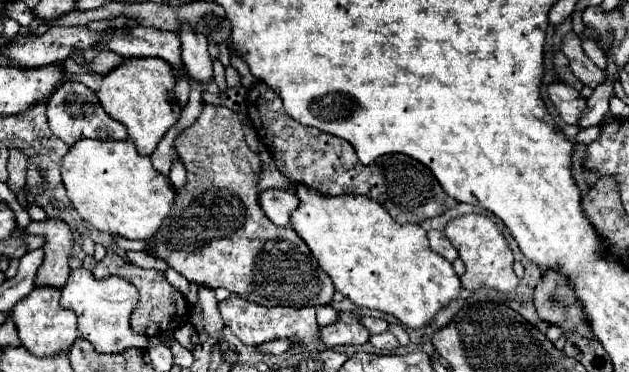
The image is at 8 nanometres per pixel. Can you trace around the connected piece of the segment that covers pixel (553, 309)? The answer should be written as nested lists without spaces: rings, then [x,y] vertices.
[[[562,269],[542,271],[542,277],[534,289],[534,307],[540,319],[550,325],[558,325],[564,331],[564,337],[570,337],[570,333],[576,331],[586,339],[596,339],[590,331],[584,305],[578,301]]]

